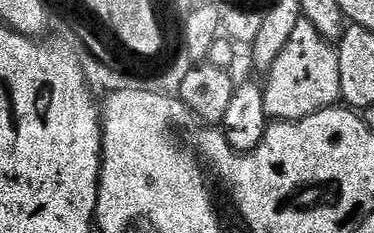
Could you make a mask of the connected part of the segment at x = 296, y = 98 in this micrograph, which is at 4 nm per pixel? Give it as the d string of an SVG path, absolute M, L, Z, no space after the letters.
M301 19L298 27L290 34L286 47L282 47L282 55L274 59L274 63L266 71L268 82L263 82L262 88L266 99L266 115L272 121L297 121L306 119L306 115L314 115L323 109L331 109L340 101L340 84L338 83L338 55L336 45L323 37L313 22Z

